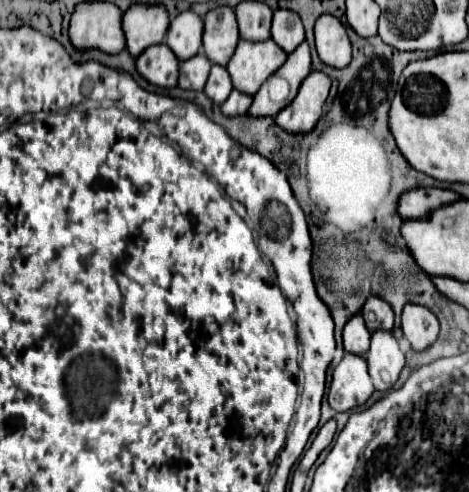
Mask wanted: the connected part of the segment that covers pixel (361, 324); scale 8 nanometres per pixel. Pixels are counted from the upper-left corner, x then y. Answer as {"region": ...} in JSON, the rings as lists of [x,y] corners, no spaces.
{"region":[[[361,313],[353,315],[343,329],[345,351],[355,355],[365,355],[369,351],[369,337],[371,337],[371,331],[367,329],[363,315]]]}

